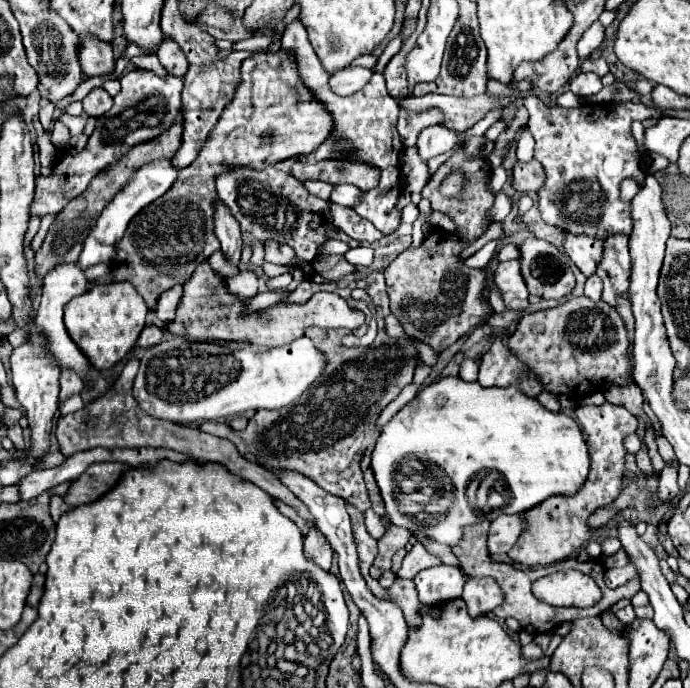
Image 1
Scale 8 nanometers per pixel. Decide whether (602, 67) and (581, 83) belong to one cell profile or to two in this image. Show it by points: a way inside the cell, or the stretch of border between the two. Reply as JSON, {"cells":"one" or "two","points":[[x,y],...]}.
{"cells":"two","points":[[579,71],[585,73],[594,72],[594,74],[598,74],[598,76],[601,77]]}

